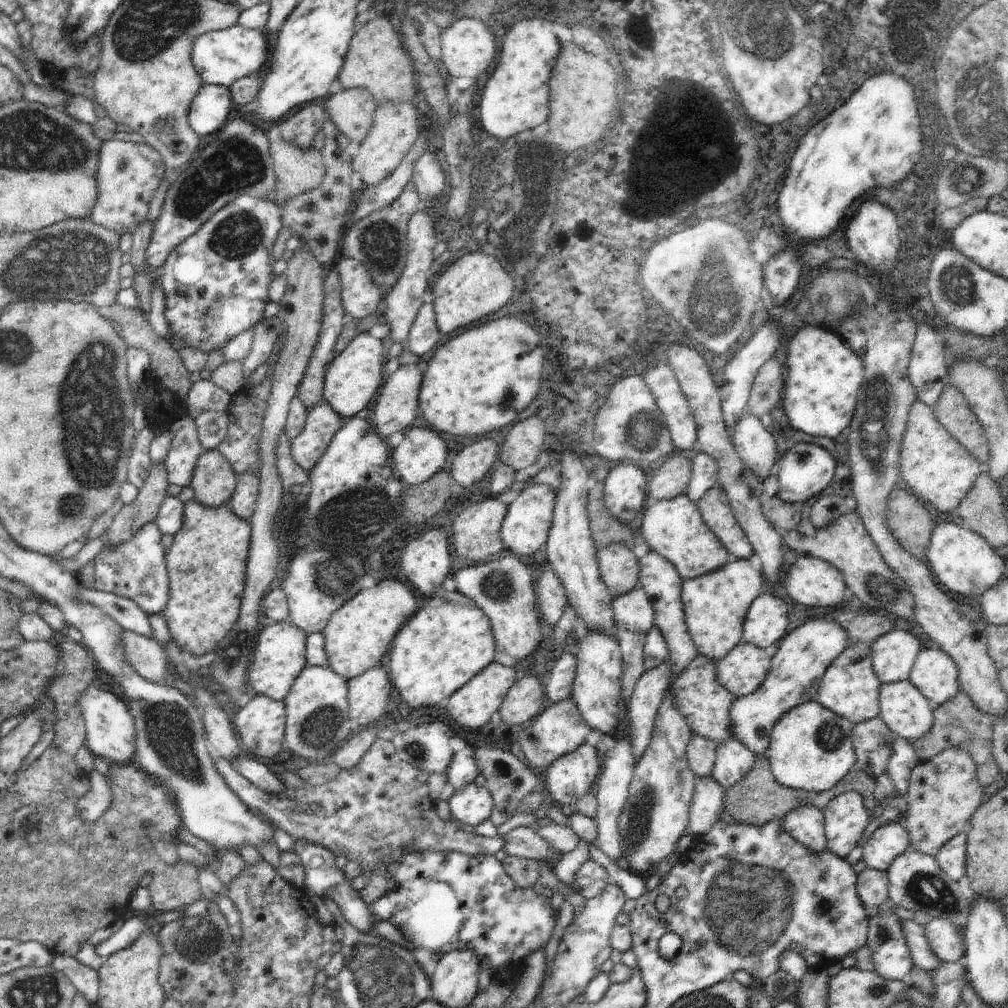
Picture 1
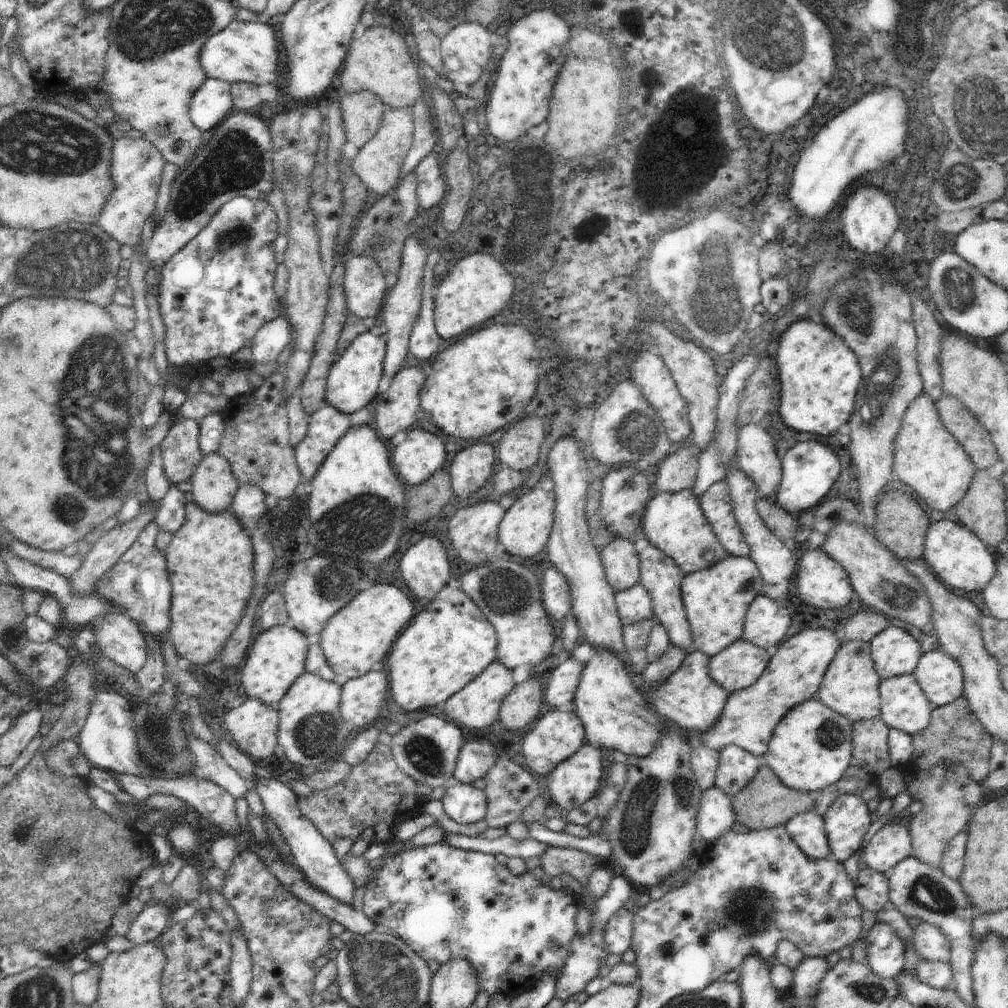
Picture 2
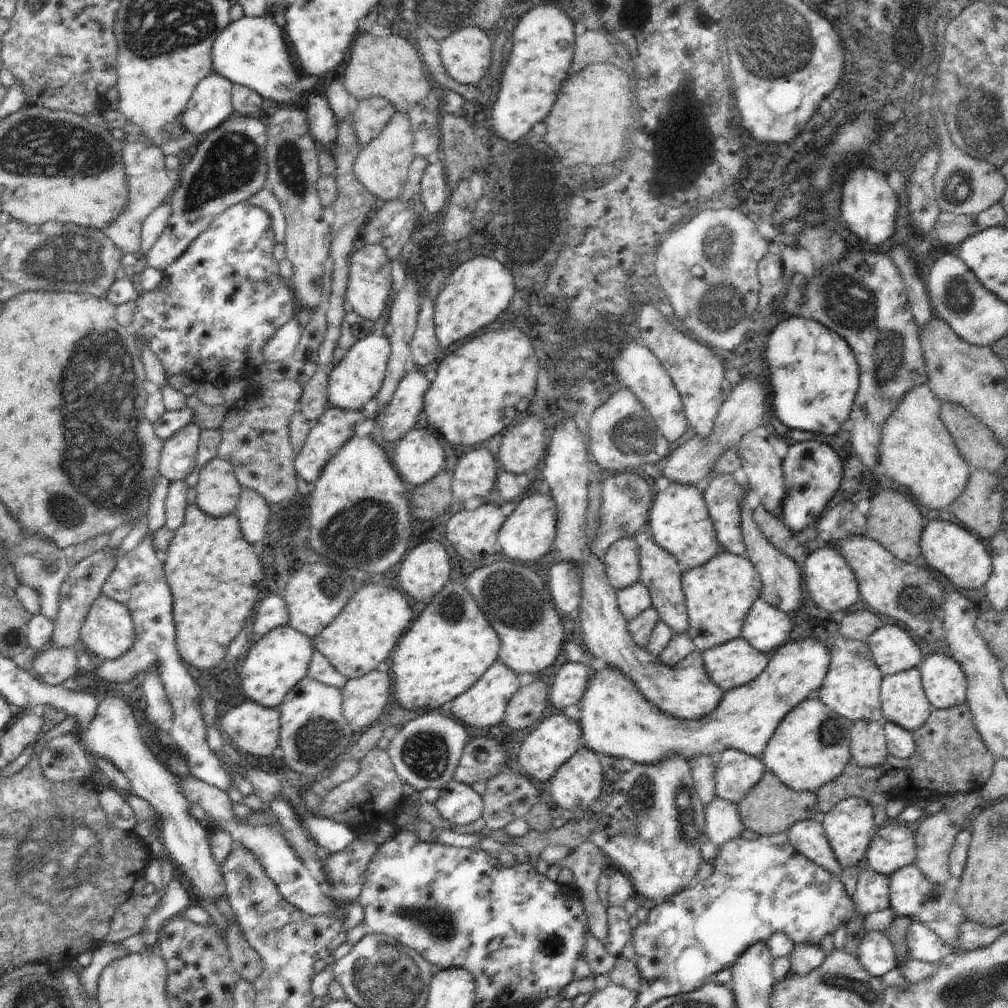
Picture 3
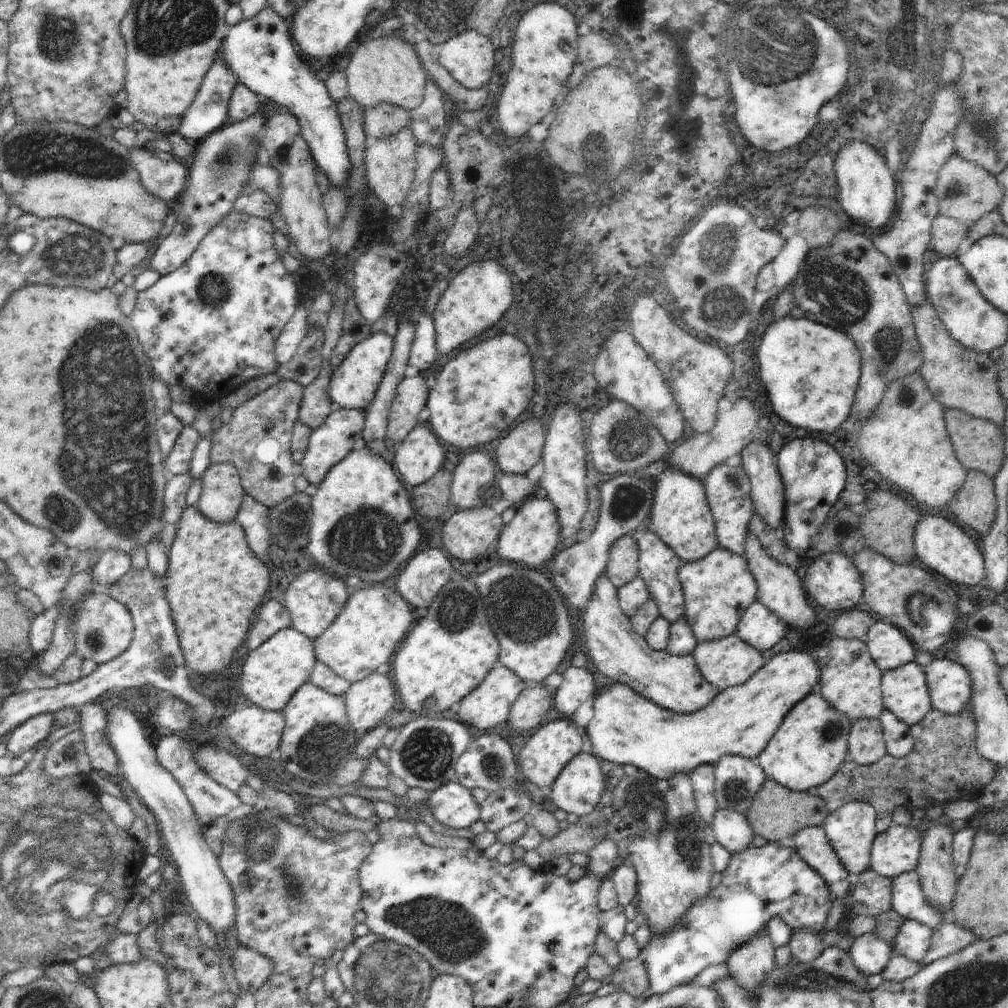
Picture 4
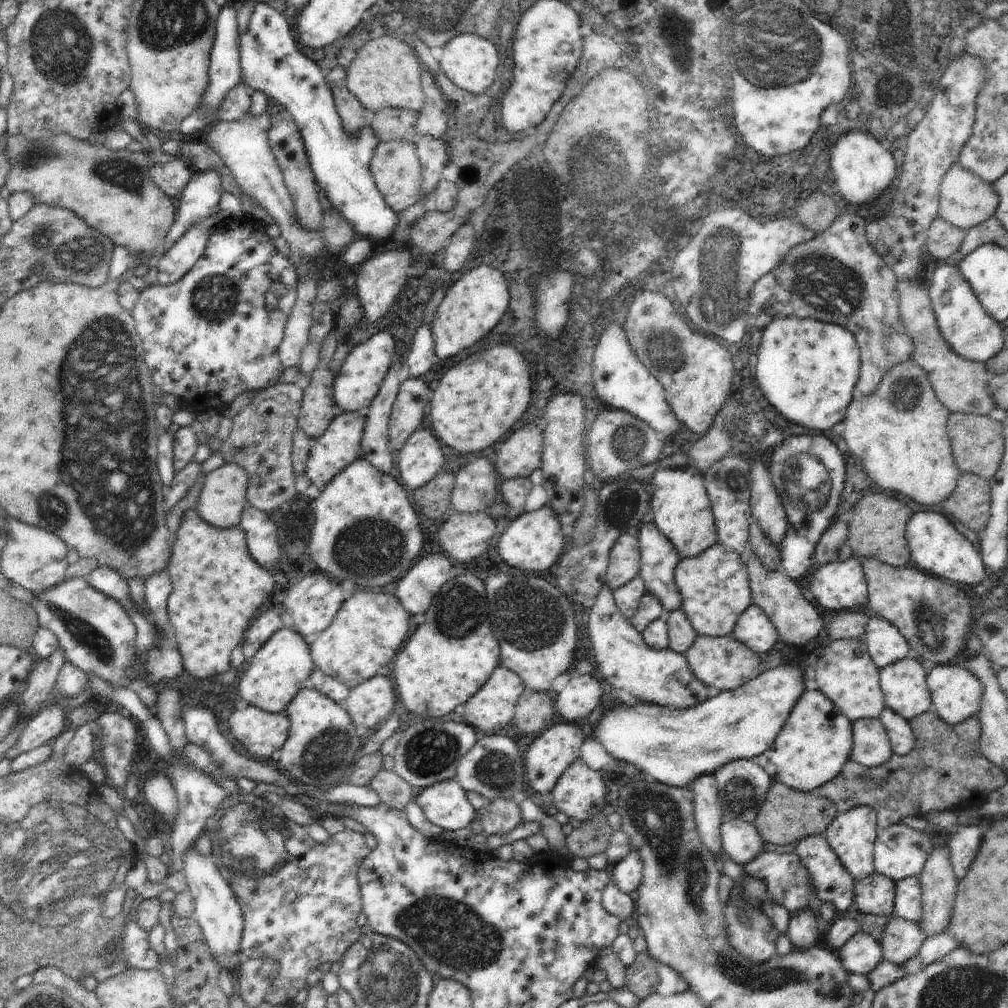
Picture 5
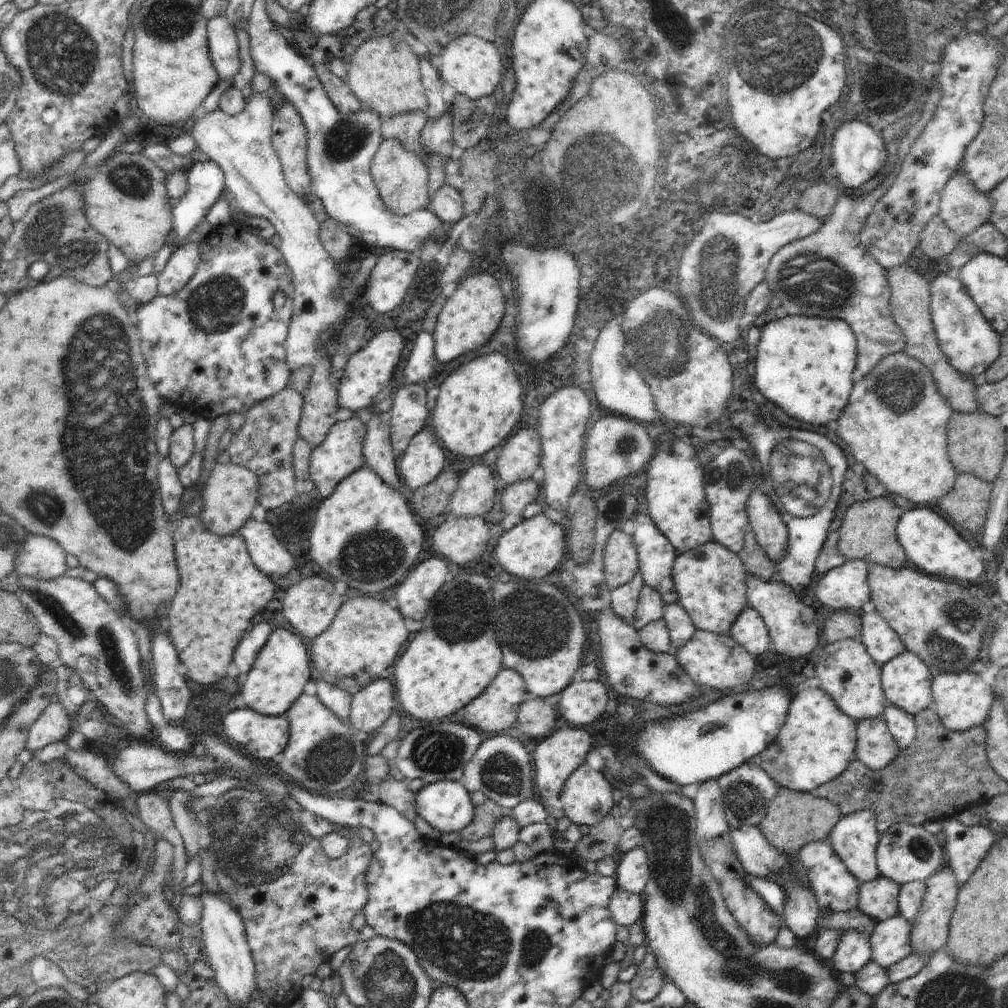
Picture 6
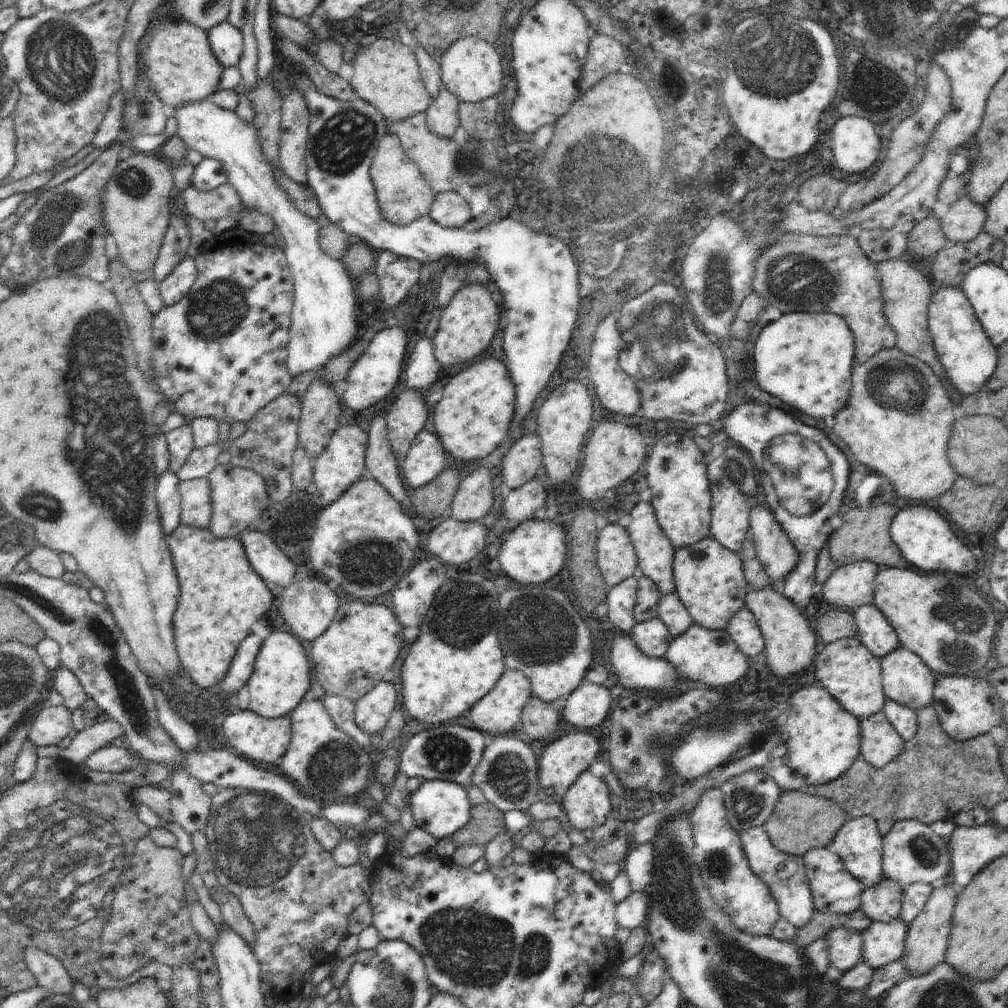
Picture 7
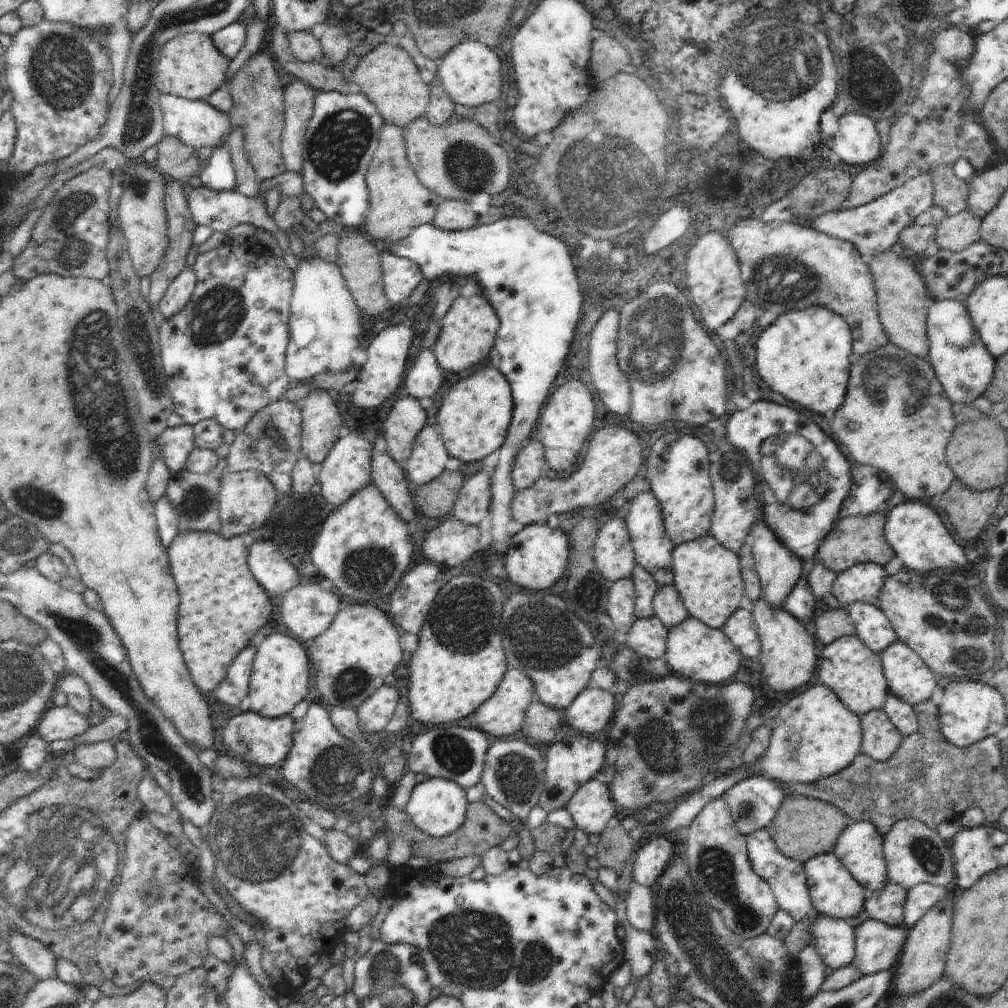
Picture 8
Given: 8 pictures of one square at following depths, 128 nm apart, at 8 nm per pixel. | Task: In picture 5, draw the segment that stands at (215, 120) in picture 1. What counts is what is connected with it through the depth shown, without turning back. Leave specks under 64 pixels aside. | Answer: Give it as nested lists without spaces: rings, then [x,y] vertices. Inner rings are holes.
[[[230,4],[222,6],[215,22],[215,33],[213,47],[211,48],[209,62],[210,84],[204,93],[202,104],[196,112],[187,116],[180,125],[179,131],[188,136],[198,130],[204,130],[206,126],[211,126],[212,122],[208,122],[208,117],[213,116],[219,109],[220,103],[224,100],[228,91],[242,82],[240,55],[239,55],[239,34],[237,29],[237,9]]]

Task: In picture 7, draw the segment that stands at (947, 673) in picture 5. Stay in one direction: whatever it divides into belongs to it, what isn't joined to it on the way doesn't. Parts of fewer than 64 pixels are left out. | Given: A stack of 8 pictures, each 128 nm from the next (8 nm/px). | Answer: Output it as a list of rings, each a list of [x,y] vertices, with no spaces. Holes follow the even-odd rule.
[[[946,675],[937,680],[931,705],[936,709],[942,730],[957,741],[969,741],[978,735],[989,733],[1004,720],[1003,702],[999,694],[987,679],[976,676]]]

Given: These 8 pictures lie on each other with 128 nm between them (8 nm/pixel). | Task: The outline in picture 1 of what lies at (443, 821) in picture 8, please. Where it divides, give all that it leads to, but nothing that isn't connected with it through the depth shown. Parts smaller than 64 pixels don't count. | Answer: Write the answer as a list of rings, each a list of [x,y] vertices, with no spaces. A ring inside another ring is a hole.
[[[476,783],[457,788],[450,794],[447,802],[453,820],[474,827],[489,818],[493,807],[491,792]]]

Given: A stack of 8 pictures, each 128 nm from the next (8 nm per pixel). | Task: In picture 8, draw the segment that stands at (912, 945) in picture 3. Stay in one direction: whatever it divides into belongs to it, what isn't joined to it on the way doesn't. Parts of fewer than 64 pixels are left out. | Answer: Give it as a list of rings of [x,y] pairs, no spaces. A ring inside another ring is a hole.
[[[868,919],[855,928],[855,955],[851,965],[863,975],[889,971],[901,955],[908,930]]]

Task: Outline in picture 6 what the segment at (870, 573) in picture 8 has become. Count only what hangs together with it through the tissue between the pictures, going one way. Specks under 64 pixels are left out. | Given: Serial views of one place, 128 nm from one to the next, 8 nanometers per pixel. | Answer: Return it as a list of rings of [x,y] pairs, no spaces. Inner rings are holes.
[[[864,559],[846,561],[832,569],[817,584],[817,599],[835,610],[860,610],[871,600],[869,572],[874,564]]]

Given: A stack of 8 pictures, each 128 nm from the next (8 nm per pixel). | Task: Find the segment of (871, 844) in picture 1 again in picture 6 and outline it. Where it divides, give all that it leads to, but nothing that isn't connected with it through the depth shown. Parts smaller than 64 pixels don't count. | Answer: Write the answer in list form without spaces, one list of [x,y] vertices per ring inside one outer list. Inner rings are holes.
[[[899,822],[890,826],[881,835],[877,846],[877,869],[883,877],[888,877],[899,885],[912,881],[927,880],[945,864],[946,854],[936,835],[930,833],[923,825]]]

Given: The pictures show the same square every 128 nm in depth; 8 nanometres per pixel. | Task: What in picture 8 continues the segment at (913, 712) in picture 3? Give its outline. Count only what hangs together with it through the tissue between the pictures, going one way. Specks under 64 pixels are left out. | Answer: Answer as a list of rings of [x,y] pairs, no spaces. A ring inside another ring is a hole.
[[[896,639],[881,654],[889,692],[912,706],[930,699],[938,677],[907,644]]]

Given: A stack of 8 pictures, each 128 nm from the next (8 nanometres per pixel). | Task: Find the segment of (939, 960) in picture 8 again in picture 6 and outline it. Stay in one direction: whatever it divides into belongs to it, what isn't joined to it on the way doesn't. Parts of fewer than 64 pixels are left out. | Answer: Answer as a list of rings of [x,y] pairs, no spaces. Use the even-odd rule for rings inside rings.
[[[944,864],[926,882],[924,900],[921,908],[912,922],[910,944],[913,952],[923,959],[932,958],[947,945],[949,924],[956,906],[956,892],[958,892],[957,878],[948,864]]]

